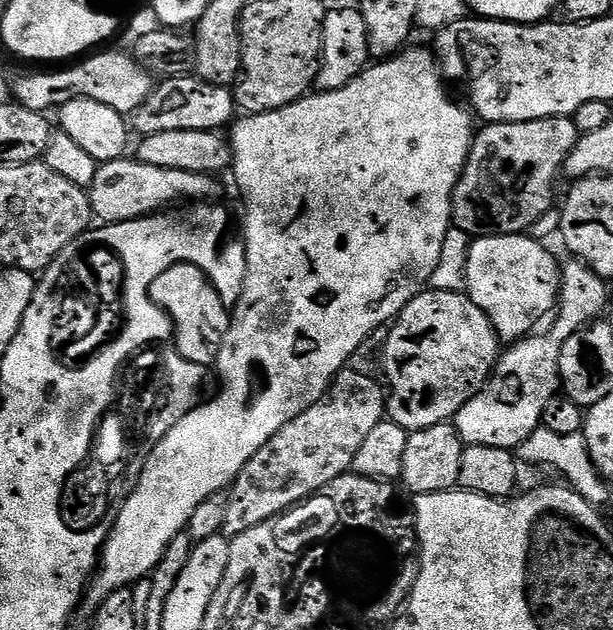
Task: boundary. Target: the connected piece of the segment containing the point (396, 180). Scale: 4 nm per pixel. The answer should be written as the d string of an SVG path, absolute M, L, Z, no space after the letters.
M405 49L387 60L369 65L363 74L359 74L341 90L309 93L300 101L284 106L281 110L267 110L265 114L248 114L244 119L241 117L231 127L233 130L232 136L230 135L232 148L230 170L231 173L236 173L236 182L244 193L242 237L247 250L247 264L244 291L231 311L229 330L226 332L220 355L217 356L214 365L215 372L220 373L220 387L209 402L201 401L199 405L189 410L180 419L179 424L156 445L154 454L148 457L148 463L138 484L132 489L132 495L120 507L120 513L116 515L116 524L103 544L98 569L90 582L90 598L92 594L93 603L99 604L116 590L131 587L141 578L149 577L162 560L163 553L166 552L171 541L179 534L185 533L190 516L194 516L194 508L198 508L202 500L227 491L235 483L242 468L246 468L254 452L262 448L262 444L266 444L279 430L286 428L290 420L302 416L306 408L314 405L327 392L332 379L347 367L355 349L380 326L388 326L395 320L404 311L410 299L415 298L431 283L428 281L440 266L440 257L444 254L444 241L447 240L448 230L450 231L452 226L452 193L472 147L474 118L467 109L464 111L458 103L452 102L451 96L444 91L446 78L433 51L412 49Z

